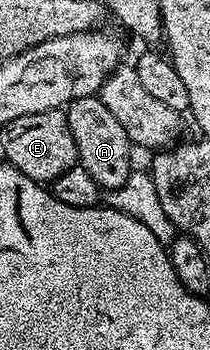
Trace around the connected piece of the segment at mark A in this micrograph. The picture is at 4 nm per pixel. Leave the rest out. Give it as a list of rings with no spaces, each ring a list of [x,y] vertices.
[[[99,96],[82,97],[72,101],[65,109],[69,131],[73,131],[73,143],[77,143],[78,164],[93,175],[100,190],[119,189],[133,172],[131,167],[131,140],[125,135],[125,127],[109,112],[109,107]]]

